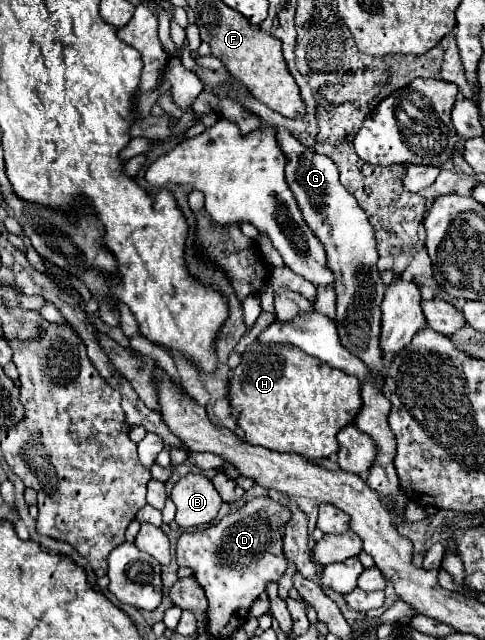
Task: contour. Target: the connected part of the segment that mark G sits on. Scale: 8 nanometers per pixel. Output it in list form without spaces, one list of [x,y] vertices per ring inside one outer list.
[[[285,128],[277,130],[279,148],[285,154],[285,180],[299,202],[303,218],[313,234],[323,242],[327,252],[327,262],[331,272],[335,274],[335,292],[337,292],[337,332],[359,360],[367,362],[375,376],[381,378],[383,384],[383,354],[379,354],[379,330],[381,330],[381,300],[383,300],[383,282],[375,268],[379,258],[375,248],[373,228],[367,218],[363,218],[361,206],[355,198],[343,188],[339,182],[337,166],[331,158],[303,146],[299,140],[291,136]]]

